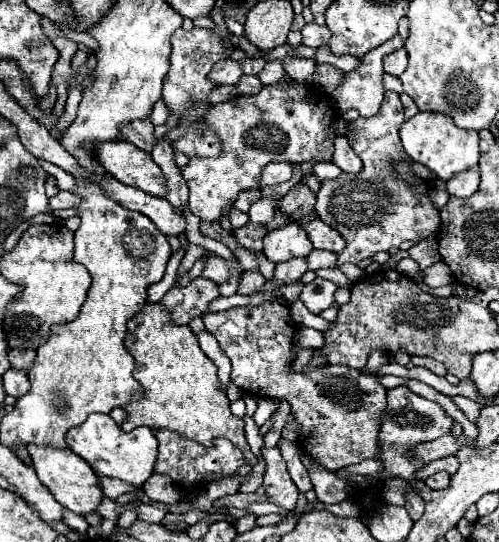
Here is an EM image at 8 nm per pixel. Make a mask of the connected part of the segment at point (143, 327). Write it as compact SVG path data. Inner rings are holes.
M148 302L144 310L128 320L124 348L136 360L134 378L142 386L142 394L124 408L128 412L122 422L124 432L138 426L152 430L168 428L204 446L212 446L214 438L226 438L244 452L248 464L254 466L258 462L246 442L244 420L230 412L230 402L218 382L214 362L200 350L196 334L188 326L174 324L170 312L160 302Z

